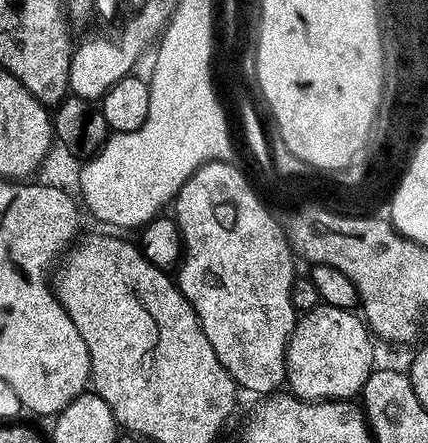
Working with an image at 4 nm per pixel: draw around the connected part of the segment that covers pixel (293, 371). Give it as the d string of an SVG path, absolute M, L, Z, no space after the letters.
M322 303L316 309L301 312L286 346L289 390L298 398L311 401L353 400L375 370L373 342L365 319L353 310Z

